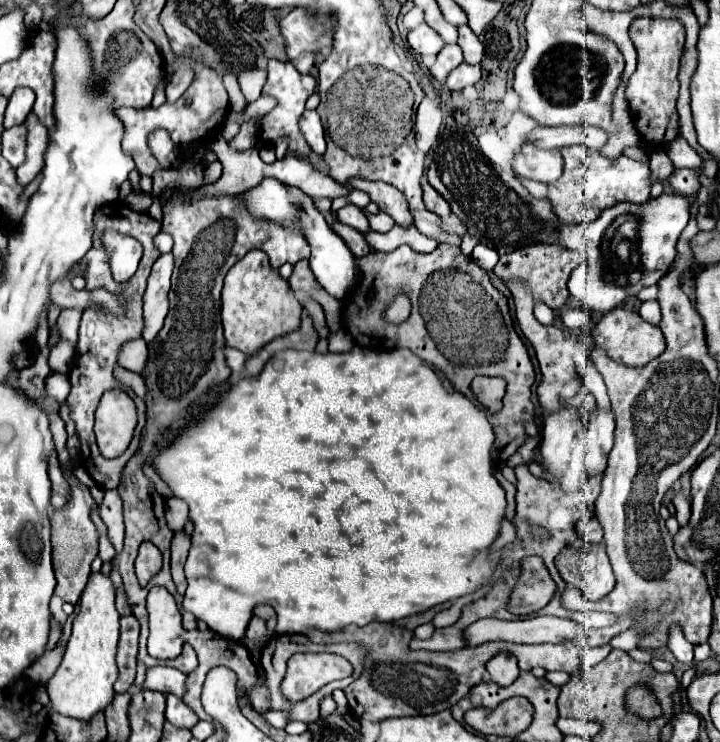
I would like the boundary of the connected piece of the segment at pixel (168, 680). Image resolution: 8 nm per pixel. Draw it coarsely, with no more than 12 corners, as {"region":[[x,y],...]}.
{"region":[[148,668],[144,688],[184,696],[180,670]]}

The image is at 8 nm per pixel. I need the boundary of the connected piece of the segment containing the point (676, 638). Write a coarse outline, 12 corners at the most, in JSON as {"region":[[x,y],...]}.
{"region":[[672,624],[668,648],[678,662],[692,662],[694,646]]}

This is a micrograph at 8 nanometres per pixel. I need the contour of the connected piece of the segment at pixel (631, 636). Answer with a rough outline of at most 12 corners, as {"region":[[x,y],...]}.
{"region":[[624,630],[610,640],[612,648],[638,648],[636,630]]}

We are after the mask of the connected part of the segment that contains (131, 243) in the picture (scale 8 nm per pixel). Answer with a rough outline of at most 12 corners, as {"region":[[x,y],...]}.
{"region":[[106,230],[108,250],[113,279],[128,281],[137,271],[142,246],[130,236]]}

